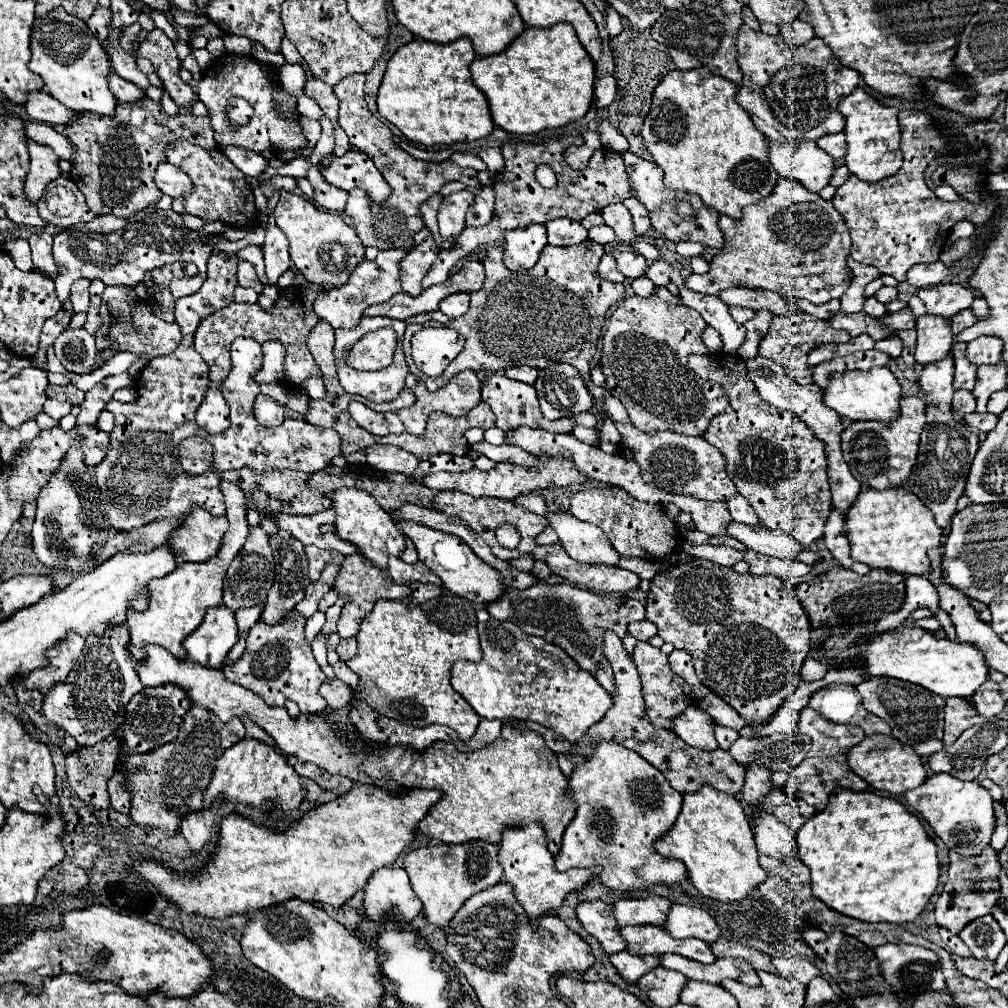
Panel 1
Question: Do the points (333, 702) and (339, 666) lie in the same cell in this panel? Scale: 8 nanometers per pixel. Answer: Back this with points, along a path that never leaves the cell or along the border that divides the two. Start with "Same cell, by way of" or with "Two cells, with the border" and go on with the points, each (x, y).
Two cells, with the border (334, 677), (340, 679), (340, 681), (343, 681), (344, 683), (346, 683), (346, 685), (348, 685), (352, 696)

